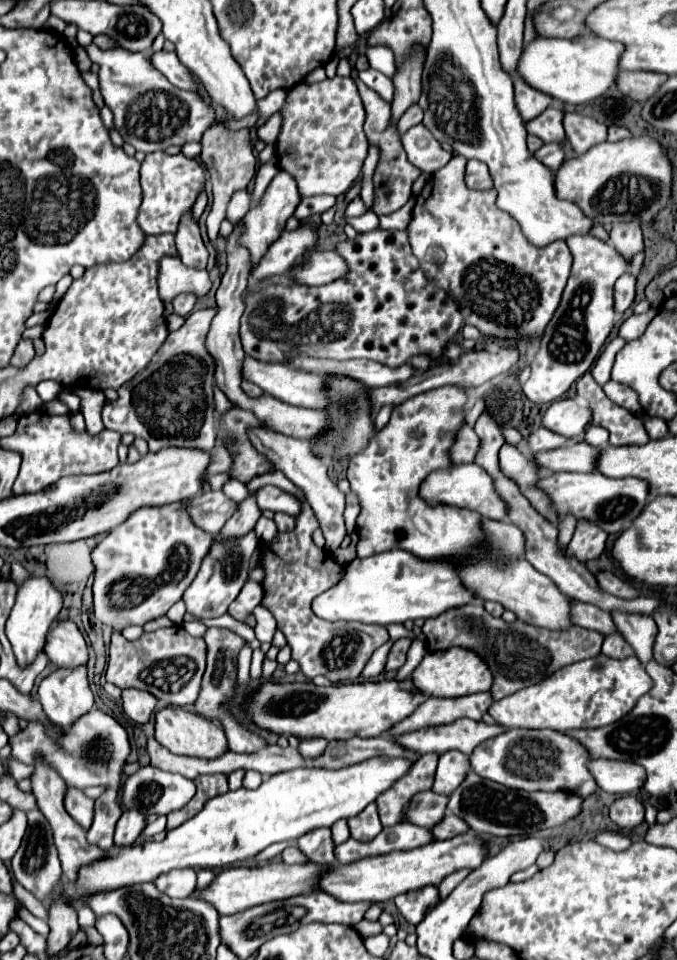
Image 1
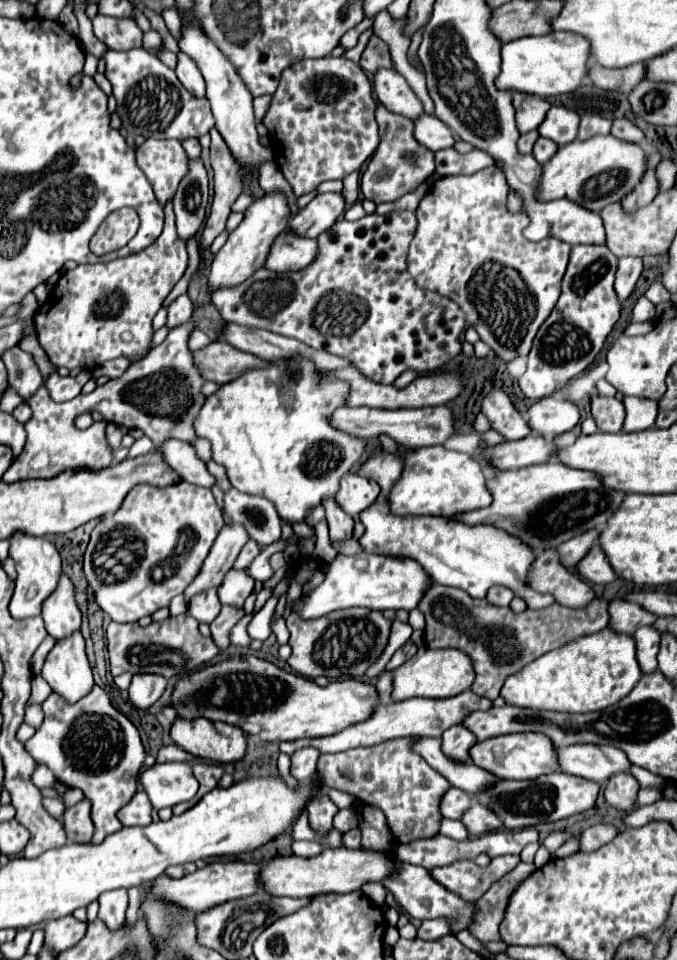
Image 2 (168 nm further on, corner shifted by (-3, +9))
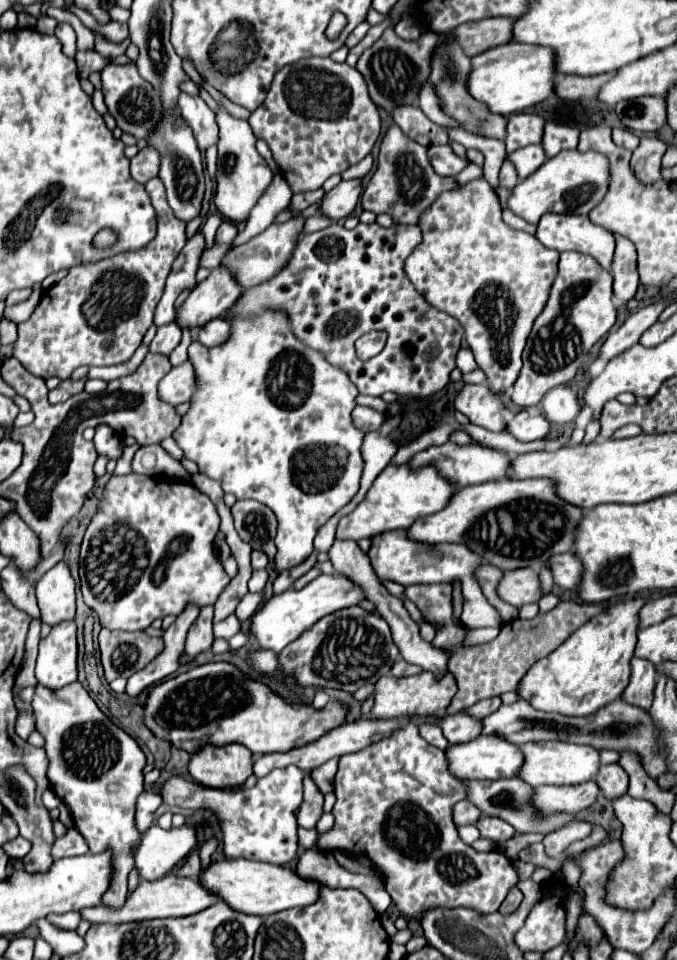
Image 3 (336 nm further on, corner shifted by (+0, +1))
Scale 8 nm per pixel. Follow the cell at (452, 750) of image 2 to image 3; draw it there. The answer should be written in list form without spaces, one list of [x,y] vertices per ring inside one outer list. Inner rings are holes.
[[[456,713],[456,715],[446,715],[440,727],[450,743],[466,743],[482,733],[482,719],[470,717],[468,713]]]

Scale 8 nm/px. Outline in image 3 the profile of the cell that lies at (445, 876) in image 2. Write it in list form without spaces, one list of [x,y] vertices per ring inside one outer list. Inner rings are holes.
[[[406,725],[406,729],[398,729],[394,737],[386,737],[386,741],[378,741],[378,745],[368,745],[358,753],[340,757],[334,779],[334,827],[318,839],[318,849],[322,851],[342,849],[344,853],[366,857],[372,865],[378,865],[378,871],[384,877],[384,887],[398,911],[416,921],[422,919],[424,911],[438,907],[466,907],[478,913],[496,913],[508,891],[518,883],[516,869],[504,853],[478,853],[460,841],[458,829],[452,821],[452,807],[466,799],[468,791],[466,783],[460,783],[446,767],[444,751],[424,741],[416,725]]]

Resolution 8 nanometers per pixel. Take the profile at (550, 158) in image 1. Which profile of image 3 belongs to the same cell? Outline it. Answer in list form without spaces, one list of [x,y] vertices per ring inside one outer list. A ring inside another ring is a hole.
[[[528,145],[524,149],[516,149],[514,153],[508,153],[506,159],[510,159],[510,163],[514,165],[518,179],[526,179],[546,161],[546,155],[542,145]]]

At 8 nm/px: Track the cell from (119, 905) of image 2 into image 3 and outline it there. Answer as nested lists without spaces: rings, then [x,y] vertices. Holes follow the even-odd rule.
[[[78,681],[62,689],[36,685],[32,709],[36,729],[46,739],[44,749],[50,759],[48,779],[54,793],[70,809],[74,827],[86,839],[90,853],[102,853],[102,849],[112,849],[114,853],[114,881],[110,881],[110,889],[102,895],[102,903],[122,907],[128,893],[128,873],[134,867],[130,849],[134,849],[138,837],[142,837],[134,825],[134,813],[136,799],[144,791],[142,769],[146,757],[138,743],[98,709]]]

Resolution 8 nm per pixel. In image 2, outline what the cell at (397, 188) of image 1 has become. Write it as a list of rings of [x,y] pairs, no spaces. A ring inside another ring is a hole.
[[[377,103],[375,119],[379,125],[381,141],[361,177],[361,191],[367,199],[375,203],[389,203],[401,199],[407,191],[413,191],[427,177],[431,177],[435,171],[435,161],[433,161],[433,153],[415,141],[413,121],[387,111],[381,103]]]

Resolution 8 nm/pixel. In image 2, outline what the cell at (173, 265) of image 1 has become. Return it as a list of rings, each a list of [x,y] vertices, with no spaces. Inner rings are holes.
[[[391,211],[387,215],[373,213],[359,221],[339,219],[317,237],[319,257],[307,269],[277,273],[261,267],[241,285],[211,293],[211,301],[229,323],[259,327],[293,337],[313,349],[347,357],[363,375],[381,383],[393,383],[405,369],[415,369],[421,375],[433,373],[459,355],[461,333],[465,331],[465,313],[461,313],[457,303],[449,301],[449,297],[425,291],[413,281],[413,277],[409,277],[407,249],[415,229],[417,217],[413,211]]]

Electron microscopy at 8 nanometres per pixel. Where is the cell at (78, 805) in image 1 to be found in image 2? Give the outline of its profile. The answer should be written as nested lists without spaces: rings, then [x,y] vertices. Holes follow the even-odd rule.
[[[81,799],[77,805],[69,807],[63,817],[63,827],[69,841],[91,841],[93,835],[93,821],[91,821],[89,799]]]

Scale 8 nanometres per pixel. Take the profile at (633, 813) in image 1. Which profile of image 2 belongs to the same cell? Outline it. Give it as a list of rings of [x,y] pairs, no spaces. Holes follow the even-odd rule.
[[[619,773],[609,779],[605,789],[605,799],[611,807],[629,813],[637,805],[637,793],[639,793],[637,779],[629,773]]]

